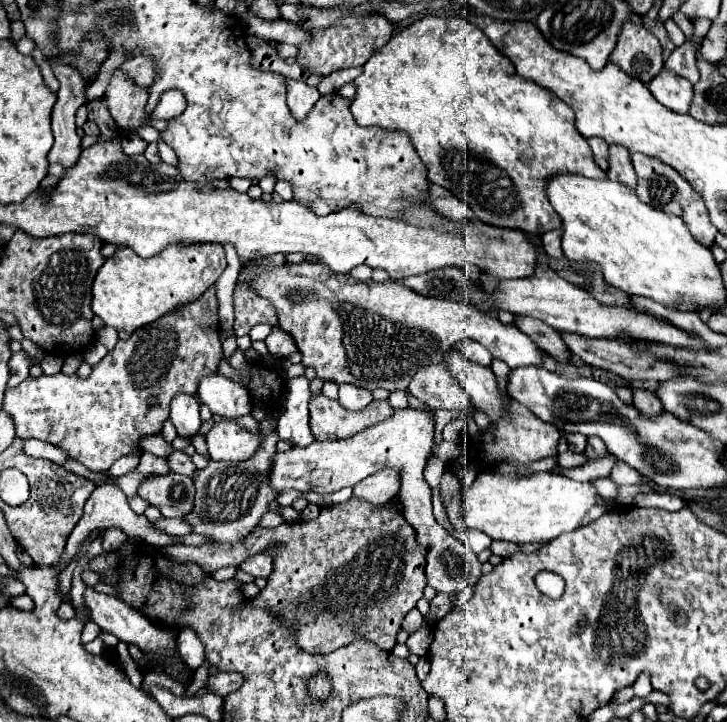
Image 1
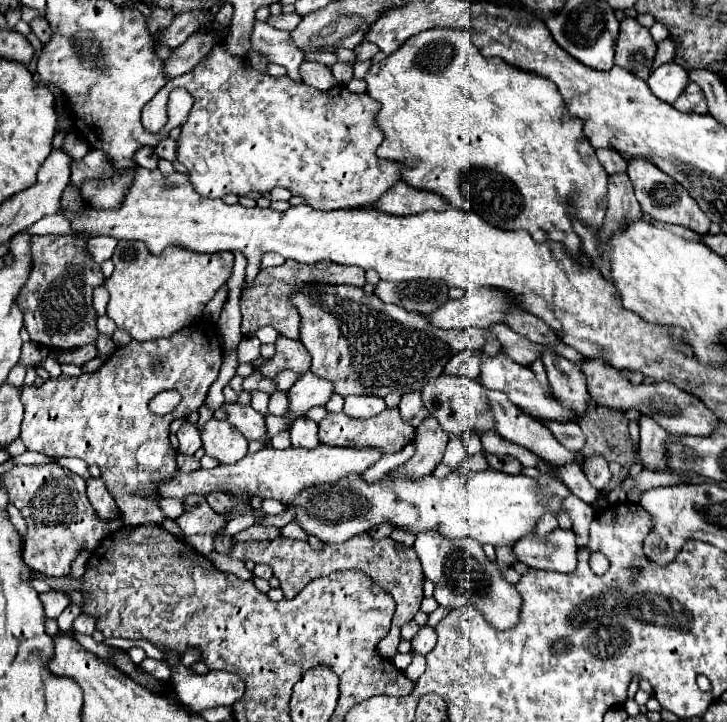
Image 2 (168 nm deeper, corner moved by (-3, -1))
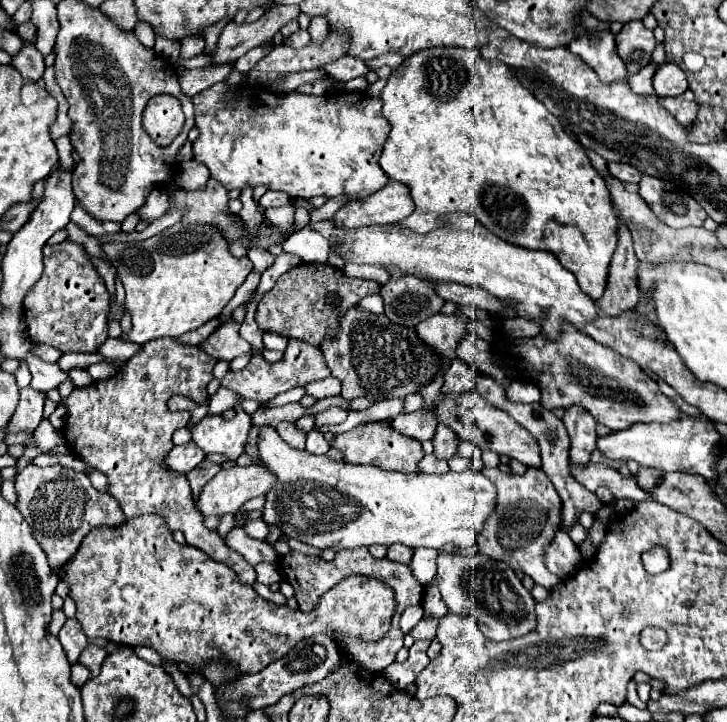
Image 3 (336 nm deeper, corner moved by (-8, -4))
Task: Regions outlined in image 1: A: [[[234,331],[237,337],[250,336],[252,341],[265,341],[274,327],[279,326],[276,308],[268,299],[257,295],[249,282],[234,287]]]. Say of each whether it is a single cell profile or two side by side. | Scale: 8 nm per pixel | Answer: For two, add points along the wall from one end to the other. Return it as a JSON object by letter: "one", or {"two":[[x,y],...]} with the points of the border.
{"A":{"two":[[272,328],[268,323],[260,322],[249,331],[249,334]]}}

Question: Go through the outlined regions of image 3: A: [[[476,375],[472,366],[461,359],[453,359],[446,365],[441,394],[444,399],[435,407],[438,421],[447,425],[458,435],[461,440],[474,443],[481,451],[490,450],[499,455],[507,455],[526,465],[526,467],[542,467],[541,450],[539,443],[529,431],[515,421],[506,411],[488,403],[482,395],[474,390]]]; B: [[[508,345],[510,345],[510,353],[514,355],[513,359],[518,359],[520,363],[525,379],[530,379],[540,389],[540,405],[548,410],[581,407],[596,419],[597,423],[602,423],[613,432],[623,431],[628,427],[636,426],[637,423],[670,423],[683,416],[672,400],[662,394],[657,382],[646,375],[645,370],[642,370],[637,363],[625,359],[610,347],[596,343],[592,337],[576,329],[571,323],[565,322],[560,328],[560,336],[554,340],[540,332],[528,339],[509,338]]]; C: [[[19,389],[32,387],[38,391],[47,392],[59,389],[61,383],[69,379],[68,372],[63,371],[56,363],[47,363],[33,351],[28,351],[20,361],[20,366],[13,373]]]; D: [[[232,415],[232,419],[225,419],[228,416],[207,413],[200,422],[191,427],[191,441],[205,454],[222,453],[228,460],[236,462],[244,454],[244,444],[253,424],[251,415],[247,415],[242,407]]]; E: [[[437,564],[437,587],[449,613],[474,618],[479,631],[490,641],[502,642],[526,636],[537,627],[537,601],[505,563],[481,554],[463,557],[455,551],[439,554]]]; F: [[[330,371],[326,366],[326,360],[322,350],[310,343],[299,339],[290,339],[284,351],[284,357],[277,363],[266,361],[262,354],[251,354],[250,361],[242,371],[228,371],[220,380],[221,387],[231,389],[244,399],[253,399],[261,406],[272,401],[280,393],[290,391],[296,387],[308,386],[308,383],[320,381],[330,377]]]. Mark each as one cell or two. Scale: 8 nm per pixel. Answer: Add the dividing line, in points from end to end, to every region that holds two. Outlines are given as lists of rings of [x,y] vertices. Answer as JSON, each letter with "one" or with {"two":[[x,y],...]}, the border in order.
{"A":{"two":[[473,390],[456,395],[450,393],[442,394]]},"B":"one","C":{"two":[[23,359],[30,374],[29,386]]},"D":"one","E":"one","F":"one"}

